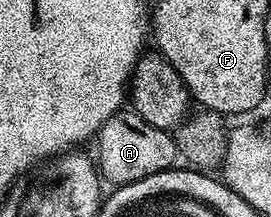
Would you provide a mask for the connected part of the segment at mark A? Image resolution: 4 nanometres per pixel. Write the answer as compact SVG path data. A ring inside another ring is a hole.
M132 111L112 113L97 134L96 145L95 161L99 166L100 176L108 184L110 181L110 186L113 187L135 183L144 176L172 169L179 157L176 140L166 130L151 127L151 123Z

